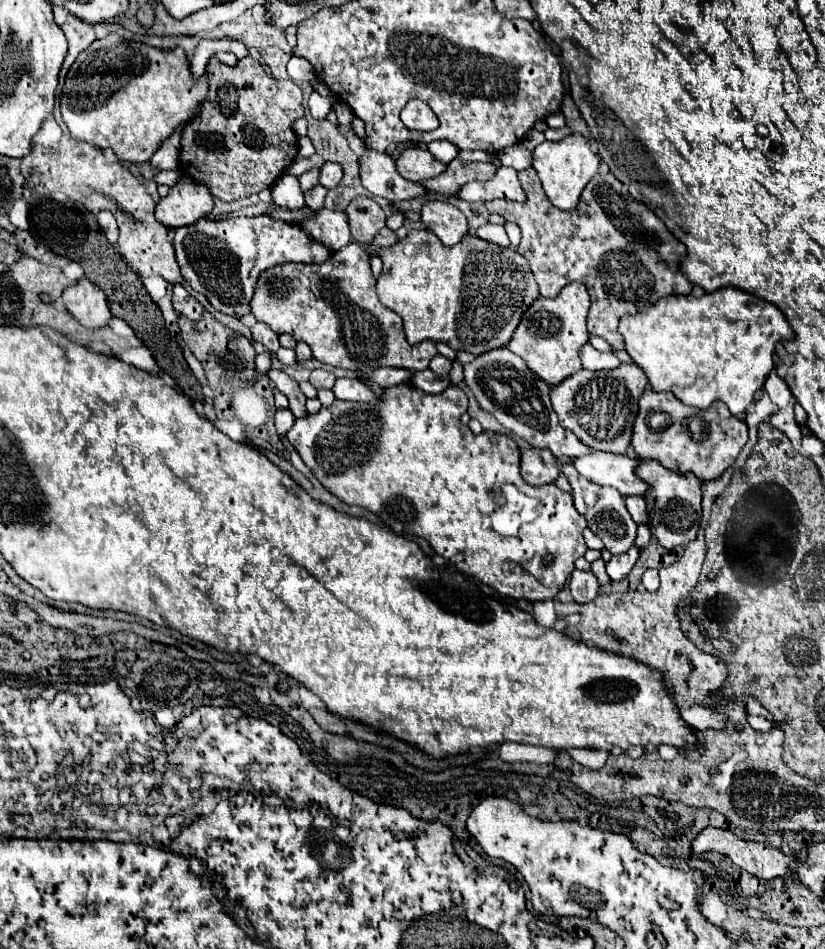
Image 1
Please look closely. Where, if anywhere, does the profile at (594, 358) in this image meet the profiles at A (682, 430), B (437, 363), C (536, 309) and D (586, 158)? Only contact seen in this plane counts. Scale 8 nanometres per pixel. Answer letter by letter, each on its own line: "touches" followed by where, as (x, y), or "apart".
A: apart
B: apart
C: touches (579, 355)
D: apart

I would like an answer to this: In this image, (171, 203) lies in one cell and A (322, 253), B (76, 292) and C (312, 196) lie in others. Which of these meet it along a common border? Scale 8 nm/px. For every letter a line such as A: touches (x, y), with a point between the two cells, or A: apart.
A: touches (190, 224)
B: apart
C: apart

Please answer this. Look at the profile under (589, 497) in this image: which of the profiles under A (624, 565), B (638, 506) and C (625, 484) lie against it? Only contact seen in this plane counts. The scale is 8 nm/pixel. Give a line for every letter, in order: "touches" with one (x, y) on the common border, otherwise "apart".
A: touches (625, 551)
B: touches (629, 512)
C: touches (594, 482)

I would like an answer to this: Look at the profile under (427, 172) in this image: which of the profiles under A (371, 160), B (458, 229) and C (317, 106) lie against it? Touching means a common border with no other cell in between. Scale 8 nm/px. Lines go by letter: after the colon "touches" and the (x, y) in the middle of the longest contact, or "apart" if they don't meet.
A: touches (403, 176)
B: apart
C: apart

